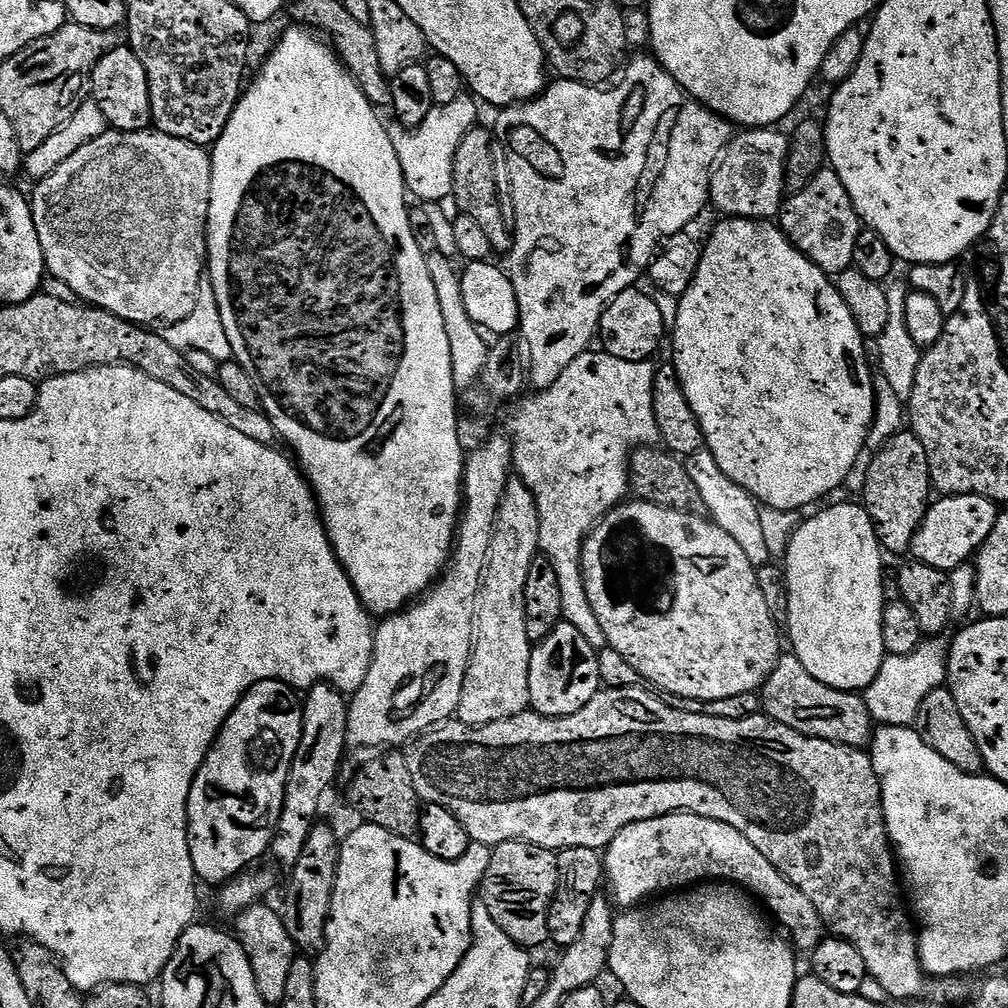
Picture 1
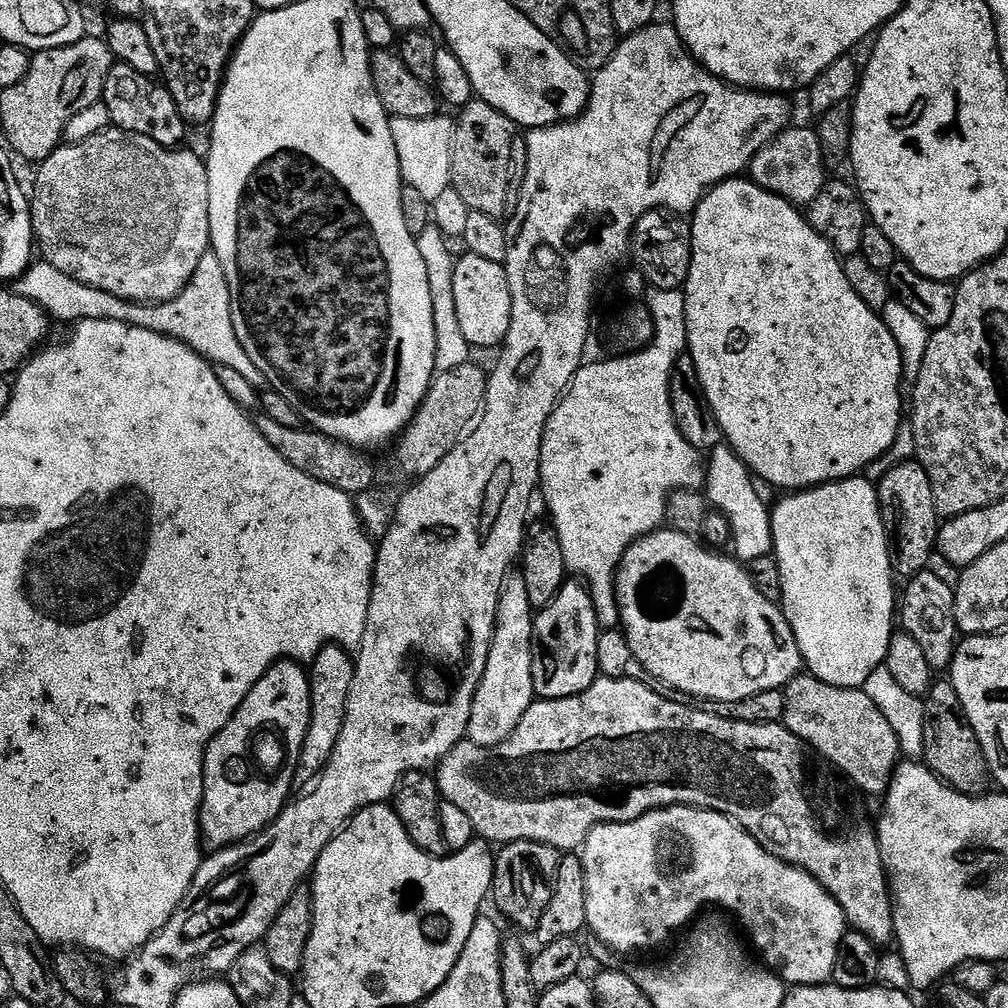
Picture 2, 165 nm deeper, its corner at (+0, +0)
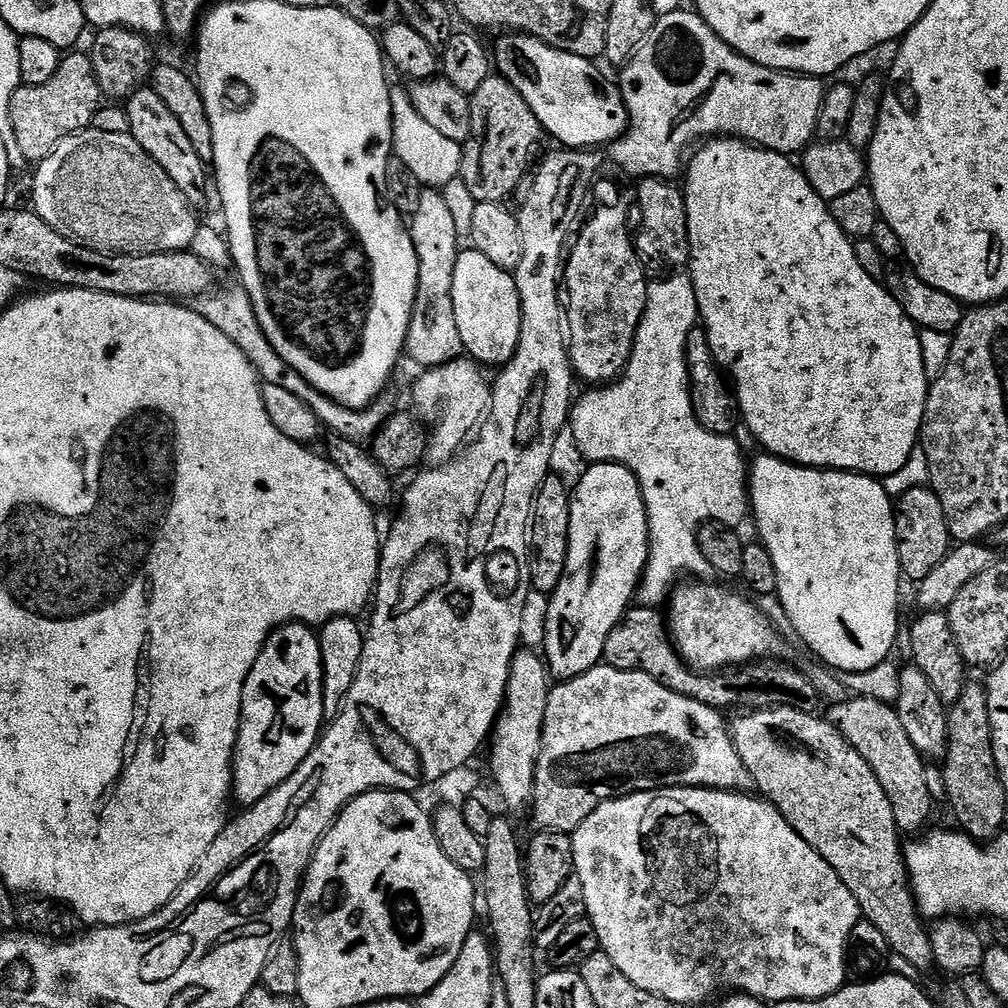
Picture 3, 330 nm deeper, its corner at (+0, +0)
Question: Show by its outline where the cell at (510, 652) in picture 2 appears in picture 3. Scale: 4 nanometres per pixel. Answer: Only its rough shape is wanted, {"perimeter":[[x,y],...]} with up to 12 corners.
{"perimeter":[[517,651],[490,737],[504,804],[532,802],[550,673]]}

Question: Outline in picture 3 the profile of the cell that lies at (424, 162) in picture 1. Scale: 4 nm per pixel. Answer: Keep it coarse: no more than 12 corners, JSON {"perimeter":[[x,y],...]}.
{"perimeter":[[392,88],[392,147],[424,188],[447,189],[464,149]]}

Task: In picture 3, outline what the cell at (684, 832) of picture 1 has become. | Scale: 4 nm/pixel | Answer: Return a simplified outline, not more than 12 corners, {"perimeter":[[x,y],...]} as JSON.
{"perimeter":[[659,788],[571,833],[646,994],[845,987],[862,919],[759,795]]}

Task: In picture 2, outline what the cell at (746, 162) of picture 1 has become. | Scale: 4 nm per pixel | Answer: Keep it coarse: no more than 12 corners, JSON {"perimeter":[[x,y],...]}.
{"perimeter":[[785,128],[754,154],[755,184],[794,205],[826,183],[816,128]]}

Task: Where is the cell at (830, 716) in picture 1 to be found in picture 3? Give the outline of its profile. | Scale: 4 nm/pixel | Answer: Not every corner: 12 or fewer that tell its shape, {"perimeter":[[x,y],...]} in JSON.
{"perimeter":[[853,695],[828,721],[866,758],[914,834],[932,812],[926,760],[895,707]]}

